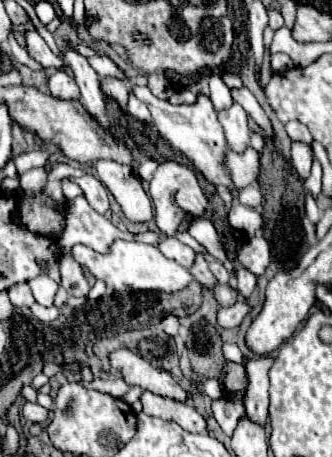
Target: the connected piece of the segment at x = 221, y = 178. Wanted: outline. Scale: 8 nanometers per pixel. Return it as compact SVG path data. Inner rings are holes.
M133 86L133 94L147 104L147 108L153 114L153 124L159 130L159 134L171 144L171 148L179 150L185 158L189 158L193 162L193 166L207 178L209 184L213 186L223 186L229 194L237 194L233 182L231 182L231 174L225 166L225 150L227 150L227 142L225 142L225 134L223 128L217 120L217 112L213 110L213 104L207 96L199 96L195 104L181 104L174 106L167 100L159 100L151 94L151 90L147 86Z

